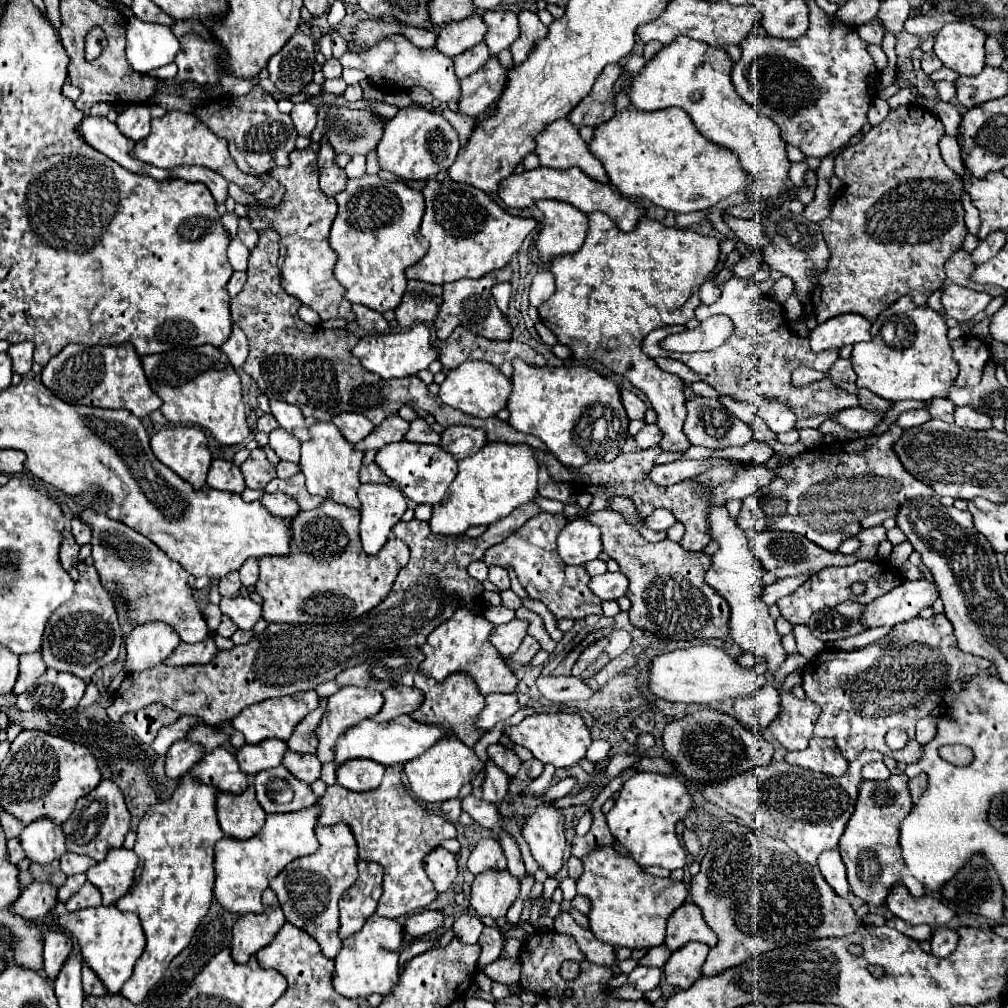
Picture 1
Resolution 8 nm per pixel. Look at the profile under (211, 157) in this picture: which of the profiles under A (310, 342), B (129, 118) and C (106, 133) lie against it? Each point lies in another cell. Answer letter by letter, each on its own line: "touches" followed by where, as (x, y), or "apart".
A: apart
B: touches (147, 135)
C: touches (146, 162)

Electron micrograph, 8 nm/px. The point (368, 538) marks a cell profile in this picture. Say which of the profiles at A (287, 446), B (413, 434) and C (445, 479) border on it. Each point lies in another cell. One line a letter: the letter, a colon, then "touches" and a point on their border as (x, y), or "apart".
A: apart
B: apart
C: touches (399, 489)

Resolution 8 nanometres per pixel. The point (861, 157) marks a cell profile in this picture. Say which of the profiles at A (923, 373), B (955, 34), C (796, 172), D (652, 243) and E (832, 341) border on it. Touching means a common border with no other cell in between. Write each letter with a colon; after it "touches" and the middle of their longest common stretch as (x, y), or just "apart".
A: touches (896, 300)
B: apart
C: apart
D: apart
E: touches (845, 313)

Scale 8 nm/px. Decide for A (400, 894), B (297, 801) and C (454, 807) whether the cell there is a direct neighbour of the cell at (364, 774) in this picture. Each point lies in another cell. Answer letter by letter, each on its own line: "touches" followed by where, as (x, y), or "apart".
A: touches (362, 791)
B: apart
C: apart

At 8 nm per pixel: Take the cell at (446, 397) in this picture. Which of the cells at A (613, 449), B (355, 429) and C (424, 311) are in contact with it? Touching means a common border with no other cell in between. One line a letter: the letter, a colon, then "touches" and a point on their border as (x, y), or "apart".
A: touches (510, 391)
B: apart
C: apart

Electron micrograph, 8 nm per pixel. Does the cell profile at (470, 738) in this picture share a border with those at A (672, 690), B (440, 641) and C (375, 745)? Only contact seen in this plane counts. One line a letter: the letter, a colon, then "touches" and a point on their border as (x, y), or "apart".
A: apart
B: touches (450, 675)
C: touches (429, 724)

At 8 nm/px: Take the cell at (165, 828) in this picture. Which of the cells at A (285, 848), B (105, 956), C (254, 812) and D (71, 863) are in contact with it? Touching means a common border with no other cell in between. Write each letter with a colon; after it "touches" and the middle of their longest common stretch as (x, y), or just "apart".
A: touches (214, 868)
B: touches (144, 937)
C: touches (216, 815)
D: apart

